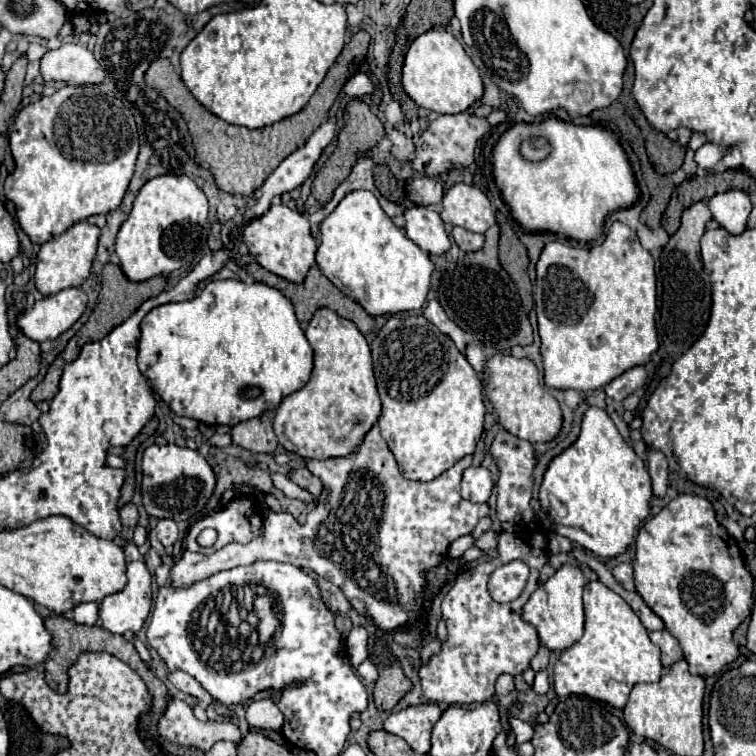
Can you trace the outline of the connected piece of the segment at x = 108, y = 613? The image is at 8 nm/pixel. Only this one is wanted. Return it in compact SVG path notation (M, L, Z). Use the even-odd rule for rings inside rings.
M133 560L127 564L127 584L121 592L109 594L101 600L99 604L99 618L101 618L101 626L107 628L113 634L125 634L125 632L139 632L145 618L149 616L151 610L151 598L153 598L153 590L151 590L151 572L147 568L147 564L143 560Z

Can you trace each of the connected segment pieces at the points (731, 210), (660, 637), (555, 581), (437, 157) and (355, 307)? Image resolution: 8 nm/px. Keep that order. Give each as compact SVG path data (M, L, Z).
M727 190L707 200L713 218L721 228L731 234L741 234L746 229L747 216L751 212L749 194L743 190Z
M657 630L657 632L651 632L649 636L661 648L663 666L669 666L669 664L675 664L675 662L683 660L683 652L681 652L681 646L679 646L677 638L671 636L667 630Z
M563 564L545 584L541 584L527 604L523 606L523 620L529 622L537 634L539 634L539 644L545 646L549 652L559 650L563 652L565 648L571 648L581 636L583 636L583 586L587 584L583 572L573 566L573 564Z
M459 112L453 116L439 116L427 126L427 130L415 142L415 158L411 160L411 166L415 172L421 172L425 176L441 176L449 172L451 168L455 168L453 162L473 164L477 140L489 130L491 130L491 124L487 122L487 118L477 118L469 112Z
M257 262L247 264L247 272L251 272L251 276L253 276L257 282L263 282L263 284L267 284L267 286L273 286L273 288L277 288L281 294L285 294L285 296L293 302L293 306L295 306L295 314L297 314L297 320L299 320L299 324L301 324L303 328L307 326L307 322L311 320L311 316L315 314L315 310L319 310L319 308L331 308L331 310L335 310L339 316L353 320L353 322L357 324L357 328L359 328L361 334L367 334L367 332L371 332L371 330L375 328L375 320L373 320L373 316L367 314L367 312L365 312L355 300L351 300L349 296L345 296L339 288L335 288L335 286L333 286L333 284L321 274L321 270L319 270L315 264L311 266L307 278L305 278L301 284L293 284L293 282L281 278L281 276L275 276L275 274L265 274L265 270L263 270Z

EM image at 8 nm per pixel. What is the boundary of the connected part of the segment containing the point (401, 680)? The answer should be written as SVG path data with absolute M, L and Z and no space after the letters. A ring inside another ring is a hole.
M393 662L391 666L385 666L379 672L379 680L377 680L375 692L373 692L375 706L379 710L389 712L411 688L413 688L411 680L403 674L401 666L397 662Z

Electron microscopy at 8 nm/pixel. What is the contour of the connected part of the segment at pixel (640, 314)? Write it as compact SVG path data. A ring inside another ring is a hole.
M613 222L603 244L593 248L573 248L563 242L547 242L537 260L535 280L535 312L537 330L541 338L541 360L543 360L543 382L549 388L559 390L597 390L607 386L613 378L621 376L633 366L649 362L657 350L657 288L655 288L655 264L651 254L639 244L635 230L623 222Z

